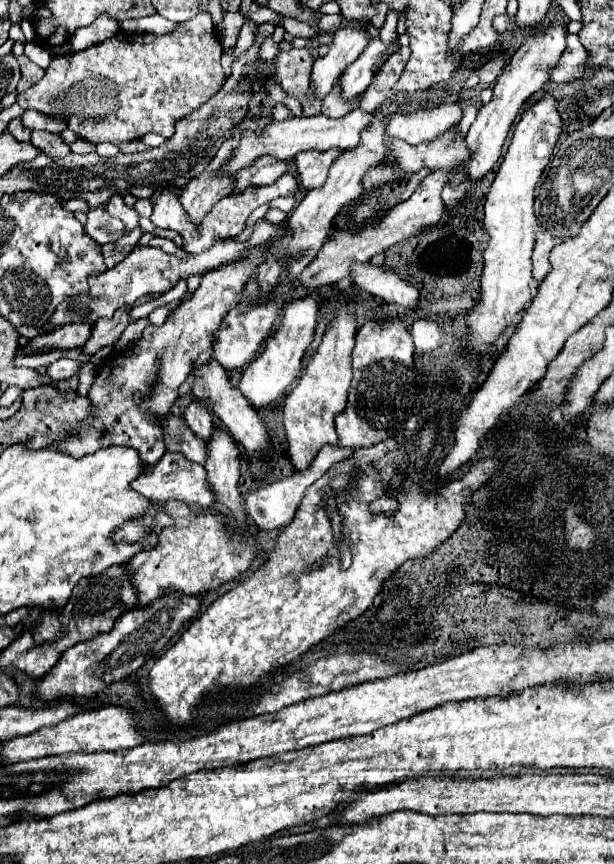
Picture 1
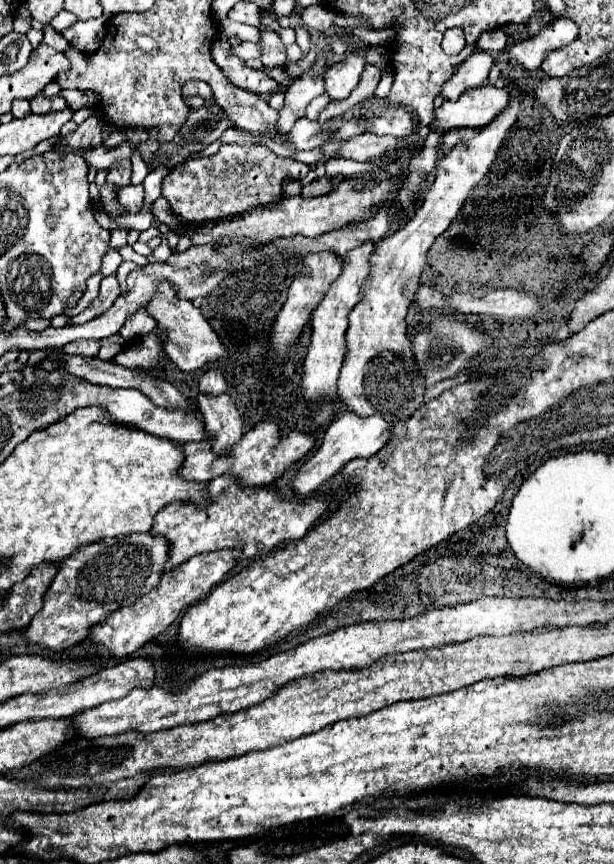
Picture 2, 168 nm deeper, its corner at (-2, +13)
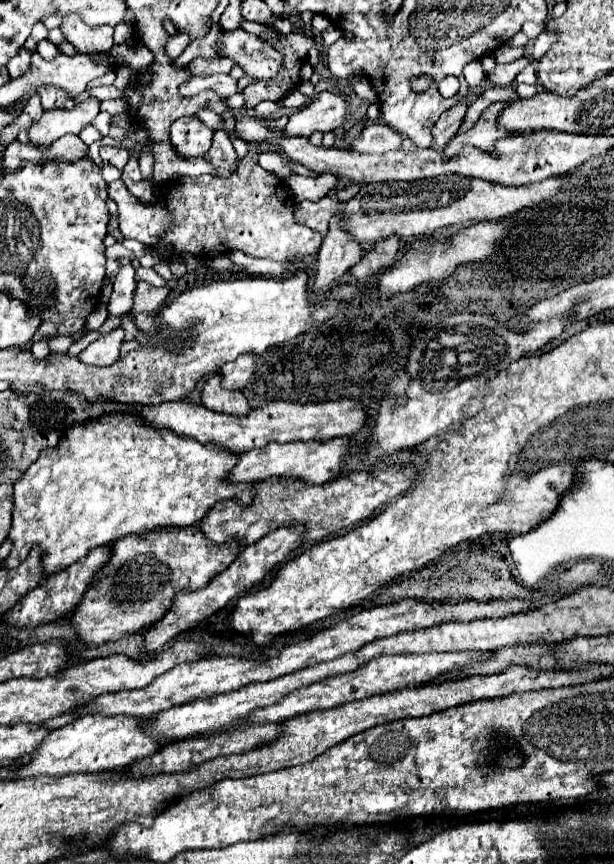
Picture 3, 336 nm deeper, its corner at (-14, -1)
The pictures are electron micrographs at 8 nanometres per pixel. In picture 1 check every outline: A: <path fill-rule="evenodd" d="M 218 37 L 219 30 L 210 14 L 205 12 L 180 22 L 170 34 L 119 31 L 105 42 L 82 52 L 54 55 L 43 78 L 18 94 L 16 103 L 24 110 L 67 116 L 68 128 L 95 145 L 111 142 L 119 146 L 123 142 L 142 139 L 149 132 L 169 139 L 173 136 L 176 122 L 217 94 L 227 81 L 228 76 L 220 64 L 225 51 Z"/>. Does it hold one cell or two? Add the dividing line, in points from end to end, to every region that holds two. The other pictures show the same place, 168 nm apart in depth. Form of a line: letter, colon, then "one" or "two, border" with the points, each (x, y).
A: one

